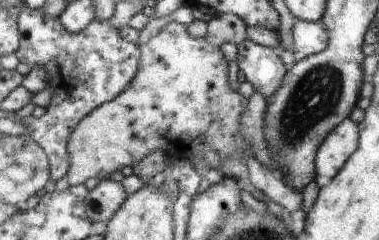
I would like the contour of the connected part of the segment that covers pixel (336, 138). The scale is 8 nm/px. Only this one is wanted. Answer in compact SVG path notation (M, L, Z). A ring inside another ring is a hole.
M346 119L321 146L317 158L317 172L335 179L360 148L361 125Z

